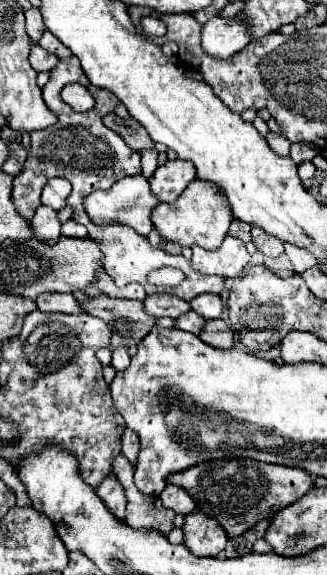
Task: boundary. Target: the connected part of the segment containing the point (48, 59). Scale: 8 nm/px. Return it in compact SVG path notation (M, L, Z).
M38 44L32 46L32 52L30 52L30 64L32 64L32 68L34 68L36 72L50 72L52 66L56 66L58 62L60 62L60 60L58 60L54 54L42 50Z

